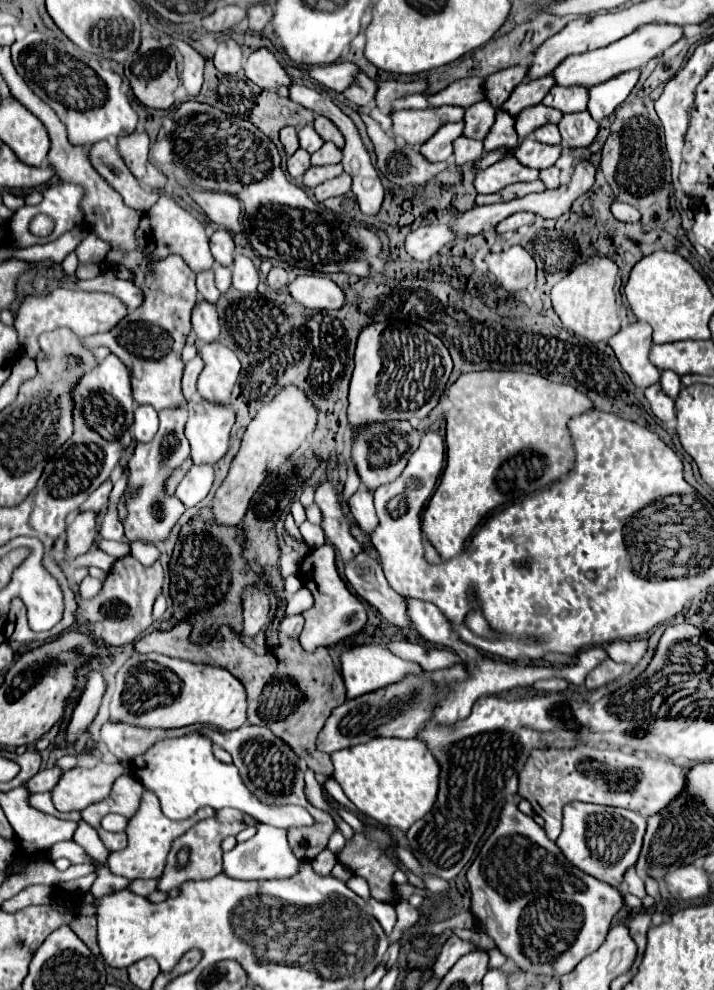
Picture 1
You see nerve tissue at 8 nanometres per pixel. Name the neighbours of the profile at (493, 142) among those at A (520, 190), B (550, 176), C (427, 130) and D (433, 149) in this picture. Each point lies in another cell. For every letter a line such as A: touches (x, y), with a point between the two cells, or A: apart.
A: apart
B: apart
C: apart
D: apart

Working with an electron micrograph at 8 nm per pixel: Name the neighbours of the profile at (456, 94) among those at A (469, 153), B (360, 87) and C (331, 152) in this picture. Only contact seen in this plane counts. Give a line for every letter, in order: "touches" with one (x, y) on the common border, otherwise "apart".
A: apart
B: apart
C: apart

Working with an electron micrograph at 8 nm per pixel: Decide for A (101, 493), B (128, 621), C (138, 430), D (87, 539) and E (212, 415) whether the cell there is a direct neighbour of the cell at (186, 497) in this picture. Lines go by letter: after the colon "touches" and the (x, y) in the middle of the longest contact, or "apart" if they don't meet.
A: apart
B: apart
C: apart
D: apart
E: touches (203, 464)

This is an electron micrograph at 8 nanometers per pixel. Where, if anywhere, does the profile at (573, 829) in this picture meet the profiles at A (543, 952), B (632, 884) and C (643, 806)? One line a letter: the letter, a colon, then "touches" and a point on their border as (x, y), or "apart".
A: touches (568, 859)
B: touches (623, 874)
C: touches (596, 804)

